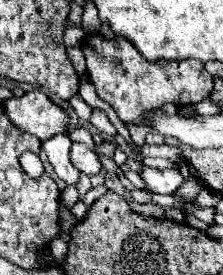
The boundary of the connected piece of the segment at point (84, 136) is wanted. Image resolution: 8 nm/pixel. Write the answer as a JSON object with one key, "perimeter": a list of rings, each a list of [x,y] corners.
{"perimeter":[[[79,126],[75,130],[69,132],[69,138],[71,142],[83,142],[83,144],[89,144],[93,148],[93,138],[91,138],[91,132],[85,128],[85,126]]]}

